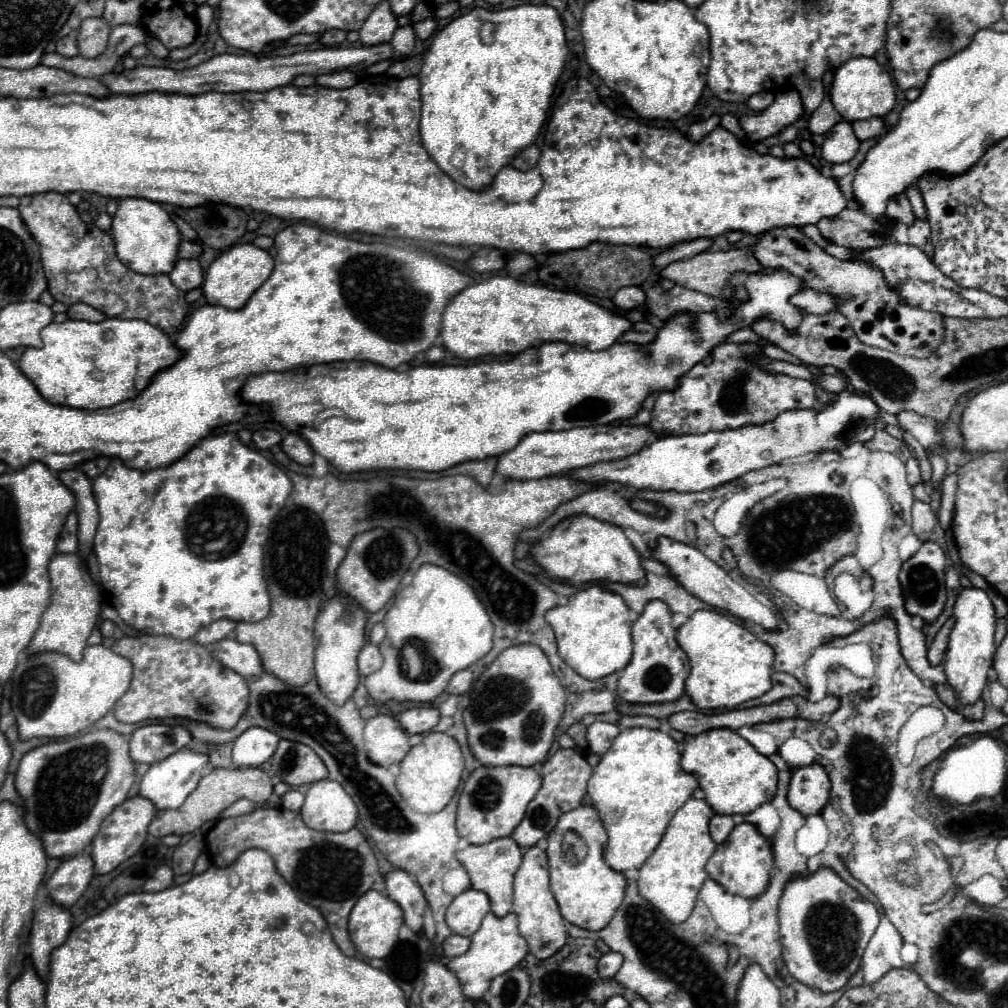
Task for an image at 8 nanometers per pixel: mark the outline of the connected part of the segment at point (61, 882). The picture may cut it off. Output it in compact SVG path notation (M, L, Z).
M89 854L63 860L55 874L47 880L49 898L61 908L71 908L89 886L93 874L93 860Z

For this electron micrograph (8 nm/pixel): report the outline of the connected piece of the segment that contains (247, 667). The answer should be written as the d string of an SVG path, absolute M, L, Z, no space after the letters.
M225 638L217 644L211 644L209 652L213 652L213 656L217 656L217 660L221 660L221 664L225 664L225 668L229 668L245 678L263 672L261 658L259 658L257 650L249 644L241 644L237 640Z

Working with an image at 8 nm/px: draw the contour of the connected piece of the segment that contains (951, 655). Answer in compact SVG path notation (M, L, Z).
M963 588L961 594L957 596L953 616L955 616L955 626L953 626L951 636L949 636L949 646L945 652L943 668L945 668L947 684L957 692L959 702L963 706L969 706L969 704L975 704L979 700L979 696L987 684L987 672L993 664L993 656L995 656L995 642L993 642L995 610L993 610L989 596L983 590Z

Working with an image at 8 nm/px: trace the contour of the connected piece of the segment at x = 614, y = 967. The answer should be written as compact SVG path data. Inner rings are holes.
M609 952L609 954L601 956L597 968L599 968L599 974L603 978L613 978L615 972L621 968L621 964L623 964L623 956L617 952Z

